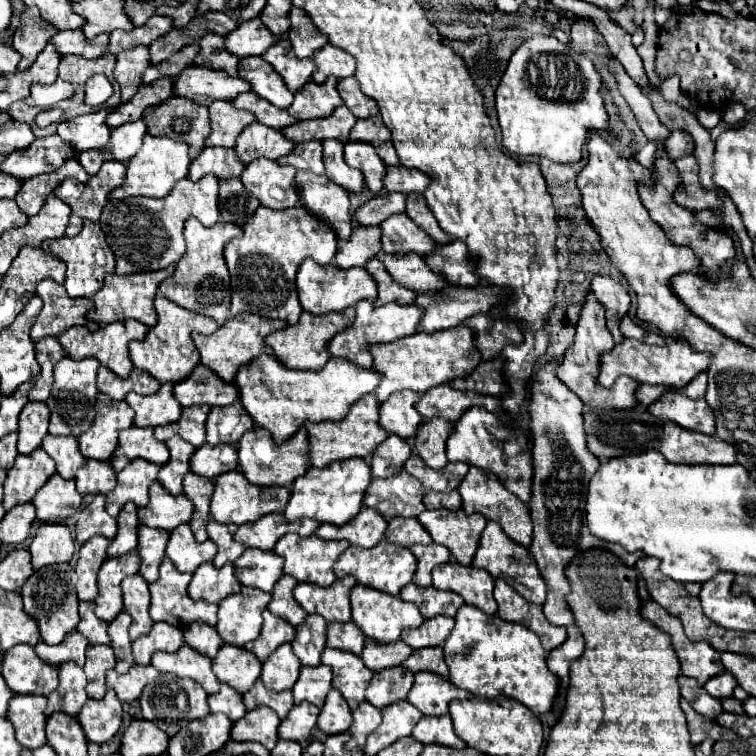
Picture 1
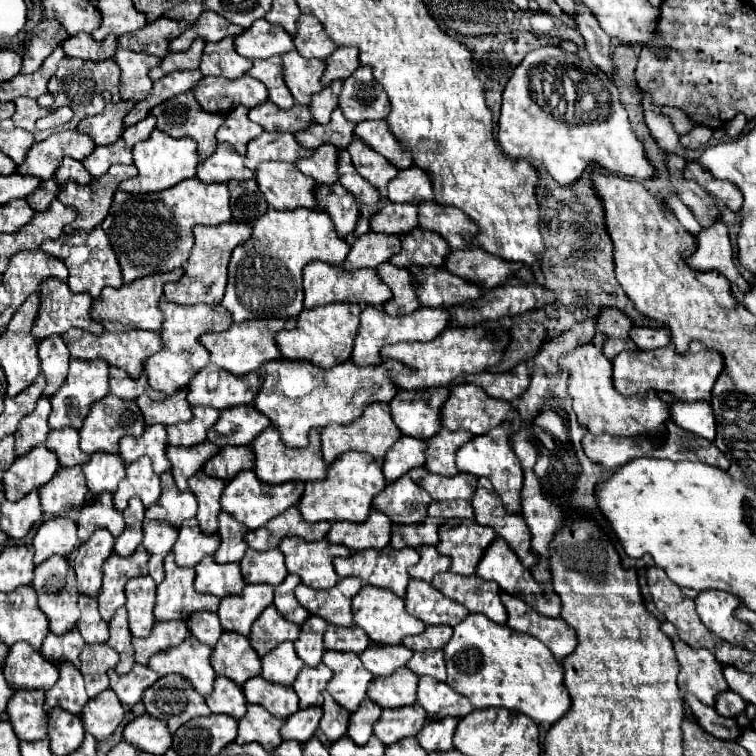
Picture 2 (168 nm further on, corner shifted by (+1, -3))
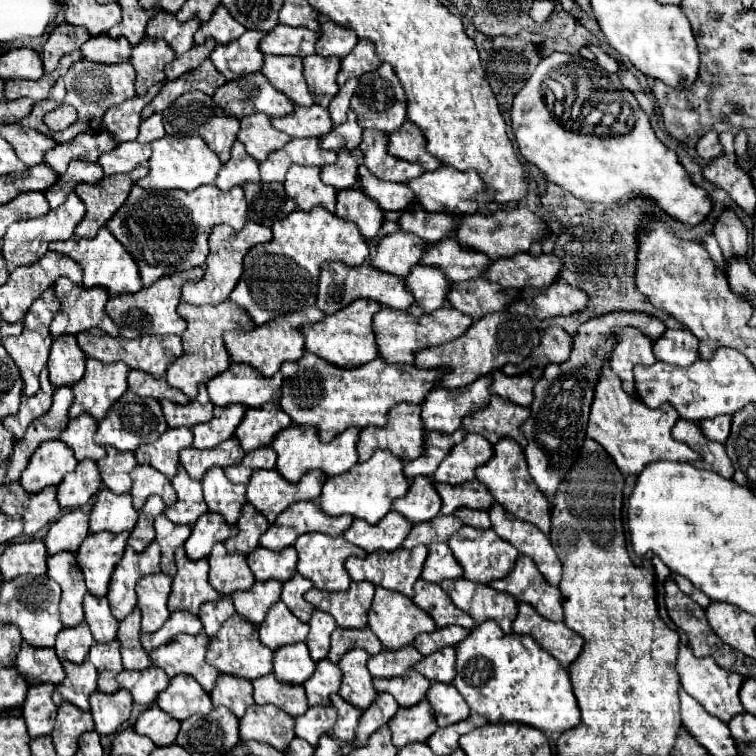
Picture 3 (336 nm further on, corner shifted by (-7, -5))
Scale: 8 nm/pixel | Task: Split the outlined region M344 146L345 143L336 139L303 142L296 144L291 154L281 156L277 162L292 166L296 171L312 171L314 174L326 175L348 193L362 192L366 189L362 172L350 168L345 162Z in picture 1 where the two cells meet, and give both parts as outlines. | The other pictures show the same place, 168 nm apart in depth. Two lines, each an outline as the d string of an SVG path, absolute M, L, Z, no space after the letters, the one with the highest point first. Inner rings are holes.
M328 139L322 141L322 146L326 177L345 188L348 193L364 191L366 183L362 172L350 168L349 164L345 162L345 143L336 139Z
M322 141L303 142L296 144L291 154L281 156L277 162L281 165L292 166L296 168L296 171L312 171L314 174L325 175L323 152Z

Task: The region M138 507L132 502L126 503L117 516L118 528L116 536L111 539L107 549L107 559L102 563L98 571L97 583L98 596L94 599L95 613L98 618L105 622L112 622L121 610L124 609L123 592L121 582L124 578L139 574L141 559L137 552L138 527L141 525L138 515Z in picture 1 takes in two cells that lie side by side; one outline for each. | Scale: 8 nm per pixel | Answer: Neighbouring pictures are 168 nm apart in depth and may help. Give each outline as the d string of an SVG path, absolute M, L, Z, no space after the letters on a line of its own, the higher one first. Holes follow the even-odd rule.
M132 502L126 503L117 516L118 528L116 536L111 539L107 549L107 557L122 557L137 550L138 527L141 525L138 515L138 507Z
M137 550L122 557L107 557L98 571L98 596L94 599L95 613L105 622L112 622L124 609L121 582L139 574L141 559Z

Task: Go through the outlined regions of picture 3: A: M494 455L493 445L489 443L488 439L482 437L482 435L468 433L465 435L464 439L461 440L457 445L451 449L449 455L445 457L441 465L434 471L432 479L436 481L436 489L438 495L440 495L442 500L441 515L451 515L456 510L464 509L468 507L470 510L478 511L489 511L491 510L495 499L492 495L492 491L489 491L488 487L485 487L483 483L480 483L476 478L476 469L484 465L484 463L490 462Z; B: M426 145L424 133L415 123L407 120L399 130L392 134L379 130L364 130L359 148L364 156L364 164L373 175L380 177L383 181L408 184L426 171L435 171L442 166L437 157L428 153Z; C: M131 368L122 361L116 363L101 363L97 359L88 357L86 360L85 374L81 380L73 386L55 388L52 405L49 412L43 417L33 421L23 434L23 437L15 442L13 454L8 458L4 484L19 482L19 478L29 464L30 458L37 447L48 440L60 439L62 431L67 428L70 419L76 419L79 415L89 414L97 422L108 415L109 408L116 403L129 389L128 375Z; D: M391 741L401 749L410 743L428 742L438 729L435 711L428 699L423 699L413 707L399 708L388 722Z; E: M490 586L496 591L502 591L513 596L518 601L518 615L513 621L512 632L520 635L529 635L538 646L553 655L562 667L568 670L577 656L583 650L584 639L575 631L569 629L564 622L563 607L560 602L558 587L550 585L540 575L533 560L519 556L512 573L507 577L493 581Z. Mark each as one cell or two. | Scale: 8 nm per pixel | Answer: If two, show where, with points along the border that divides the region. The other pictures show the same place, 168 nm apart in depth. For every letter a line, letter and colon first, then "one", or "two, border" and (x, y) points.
A: two, border (475, 478), (455, 485), (445, 482), (436, 483)
B: two, border (388, 134), (387, 149), (392, 154), (398, 155), (406, 161), (418, 162), (426, 170)
C: two, border (71, 386), (73, 399), (68, 409), (70, 418)
D: one
E: two, border (518, 602), (526, 602), (542, 617), (550, 621), (563, 622)

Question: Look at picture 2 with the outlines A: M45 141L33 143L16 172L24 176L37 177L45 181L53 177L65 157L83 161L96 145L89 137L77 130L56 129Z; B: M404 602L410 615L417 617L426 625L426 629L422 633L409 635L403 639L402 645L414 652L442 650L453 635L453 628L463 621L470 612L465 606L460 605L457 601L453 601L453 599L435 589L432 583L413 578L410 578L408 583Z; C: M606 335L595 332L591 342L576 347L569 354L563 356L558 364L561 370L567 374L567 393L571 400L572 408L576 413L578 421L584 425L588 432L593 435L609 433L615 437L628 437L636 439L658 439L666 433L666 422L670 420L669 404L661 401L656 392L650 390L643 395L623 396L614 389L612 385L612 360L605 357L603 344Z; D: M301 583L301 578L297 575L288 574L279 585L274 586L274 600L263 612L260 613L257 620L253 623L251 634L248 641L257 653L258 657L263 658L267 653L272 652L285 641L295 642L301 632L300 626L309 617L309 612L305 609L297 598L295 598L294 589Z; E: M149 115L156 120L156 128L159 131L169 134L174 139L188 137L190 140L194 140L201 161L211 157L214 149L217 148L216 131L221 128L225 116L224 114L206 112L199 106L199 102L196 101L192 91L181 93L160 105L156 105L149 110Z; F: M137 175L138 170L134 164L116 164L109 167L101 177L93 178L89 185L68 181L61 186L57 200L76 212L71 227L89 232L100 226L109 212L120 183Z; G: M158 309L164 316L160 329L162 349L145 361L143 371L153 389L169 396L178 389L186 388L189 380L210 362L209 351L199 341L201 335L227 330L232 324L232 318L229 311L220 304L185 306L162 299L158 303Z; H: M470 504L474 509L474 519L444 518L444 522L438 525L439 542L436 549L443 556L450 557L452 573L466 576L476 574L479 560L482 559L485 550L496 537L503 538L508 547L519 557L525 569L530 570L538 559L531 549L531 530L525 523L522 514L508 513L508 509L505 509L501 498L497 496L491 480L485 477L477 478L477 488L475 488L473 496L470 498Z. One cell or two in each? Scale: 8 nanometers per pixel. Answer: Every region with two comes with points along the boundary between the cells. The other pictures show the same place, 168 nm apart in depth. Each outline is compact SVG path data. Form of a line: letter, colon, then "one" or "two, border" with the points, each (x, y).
A: one
B: two, border (426, 626), (429, 624), (448, 624), (452, 628)
C: one
D: two, border (272, 603), (281, 615), (300, 625)
E: one
F: one
G: one
H: two, border (473, 520), (479, 524), (489, 526), (497, 536)

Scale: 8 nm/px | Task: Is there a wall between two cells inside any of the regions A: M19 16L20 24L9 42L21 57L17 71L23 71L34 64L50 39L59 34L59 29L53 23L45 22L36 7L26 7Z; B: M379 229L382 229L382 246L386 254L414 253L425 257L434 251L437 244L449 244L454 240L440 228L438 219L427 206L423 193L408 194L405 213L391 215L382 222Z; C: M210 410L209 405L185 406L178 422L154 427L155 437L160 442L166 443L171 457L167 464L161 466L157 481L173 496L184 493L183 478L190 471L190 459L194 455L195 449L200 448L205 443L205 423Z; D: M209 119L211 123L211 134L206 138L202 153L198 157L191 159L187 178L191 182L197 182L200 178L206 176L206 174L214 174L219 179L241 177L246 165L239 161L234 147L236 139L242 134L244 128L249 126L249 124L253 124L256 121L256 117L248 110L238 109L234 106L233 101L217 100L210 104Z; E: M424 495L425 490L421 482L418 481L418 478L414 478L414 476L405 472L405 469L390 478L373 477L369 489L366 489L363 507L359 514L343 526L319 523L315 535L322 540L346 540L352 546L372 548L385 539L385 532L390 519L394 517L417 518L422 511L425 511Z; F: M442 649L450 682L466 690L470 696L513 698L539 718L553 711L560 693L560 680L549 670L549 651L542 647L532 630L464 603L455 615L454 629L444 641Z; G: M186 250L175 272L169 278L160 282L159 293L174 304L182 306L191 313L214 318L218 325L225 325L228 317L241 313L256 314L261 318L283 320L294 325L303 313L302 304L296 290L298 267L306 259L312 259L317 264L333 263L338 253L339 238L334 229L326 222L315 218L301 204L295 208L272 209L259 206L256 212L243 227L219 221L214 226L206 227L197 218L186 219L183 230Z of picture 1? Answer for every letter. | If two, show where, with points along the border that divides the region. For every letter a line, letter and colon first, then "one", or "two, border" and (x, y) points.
A: one
B: two, border (404, 213), (421, 227), (437, 243)
C: two, border (164, 442), (170, 437), (179, 436), (195, 448)
D: two, border (205, 147), (224, 146), (233, 149)
E: two, border (363, 507), (375, 509), (387, 521)
F: one
G: two, border (243, 227), (242, 232), (235, 236), (223, 249), (230, 281), (228, 313), (231, 316)

